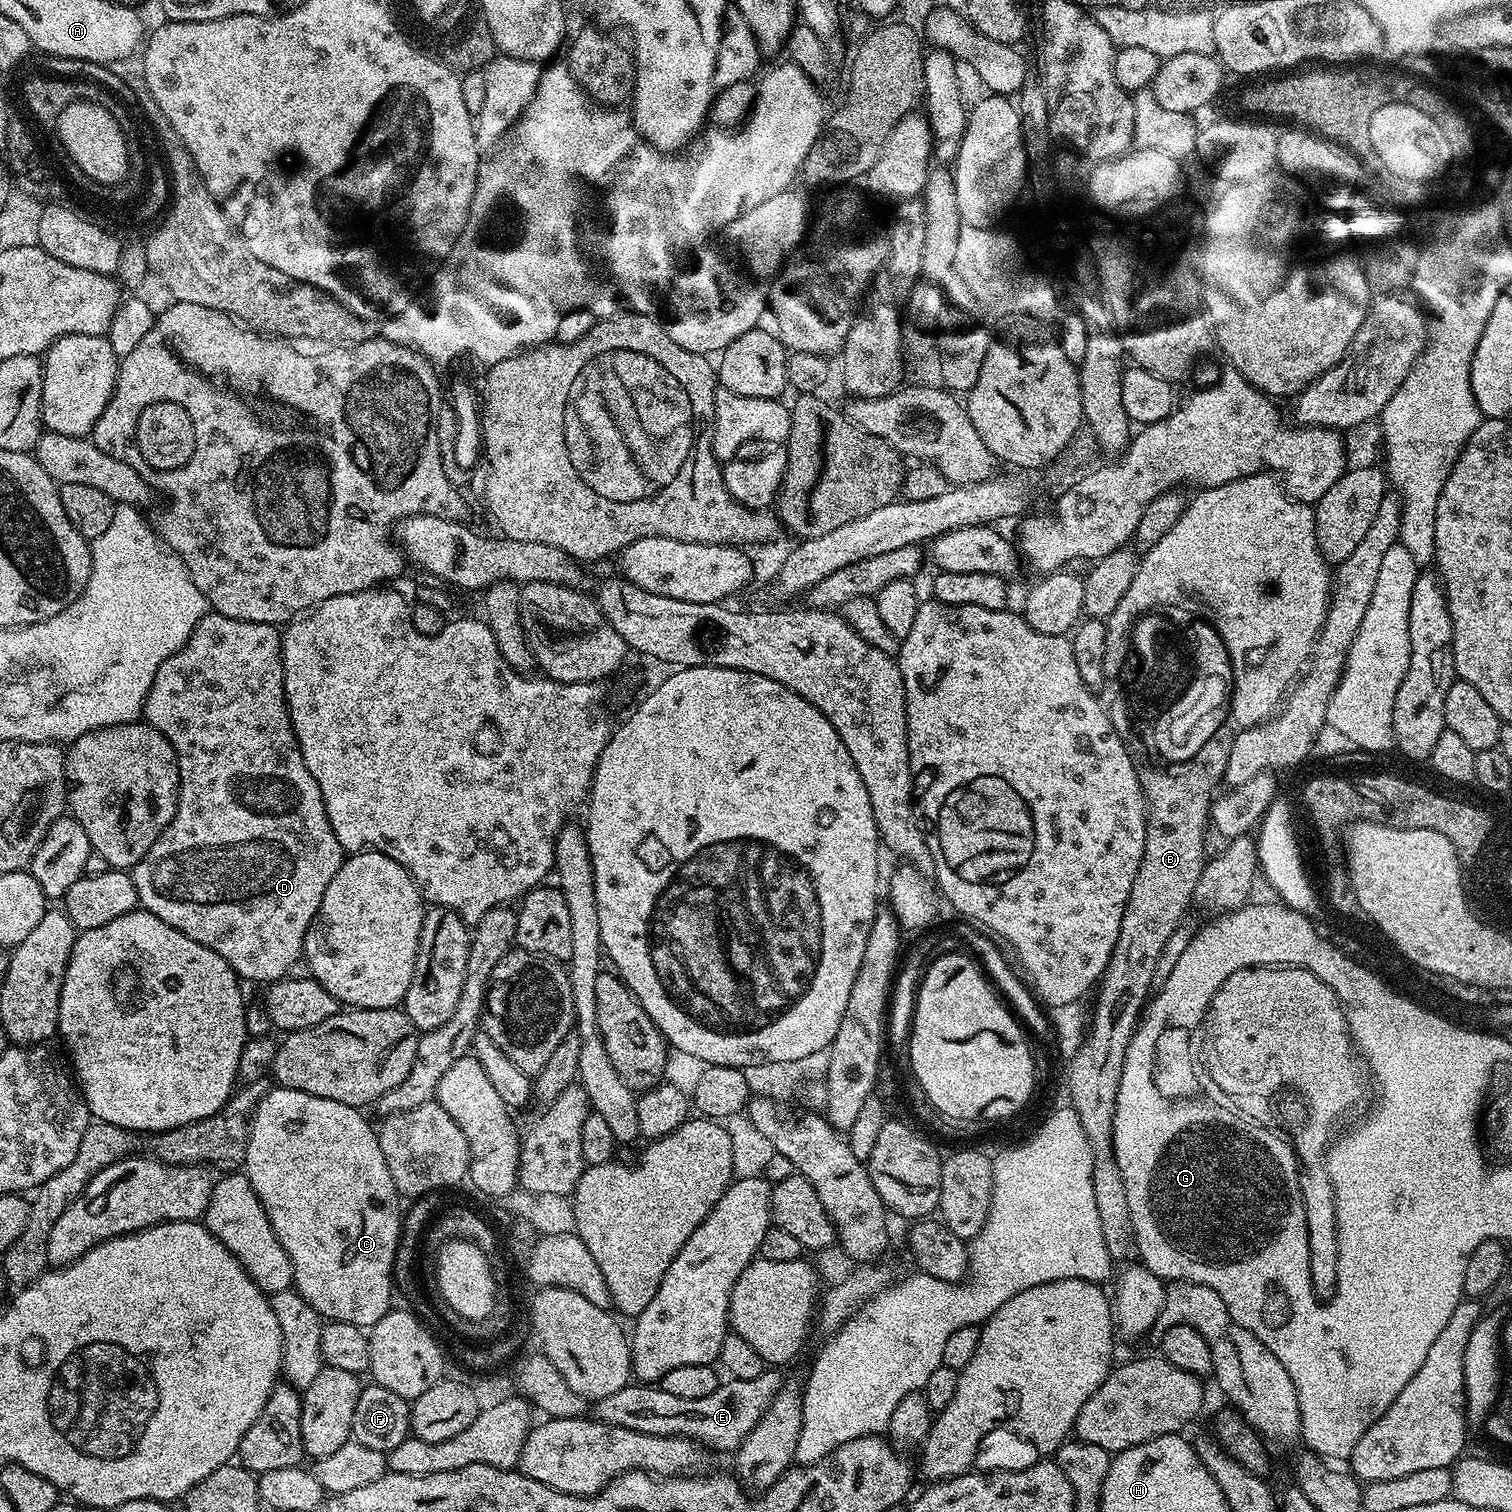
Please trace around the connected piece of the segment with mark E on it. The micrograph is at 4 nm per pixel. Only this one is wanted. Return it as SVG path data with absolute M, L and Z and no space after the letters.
M765 1370L753 1380L725 1379L706 1398L677 1398L675 1394L666 1394L659 1386L648 1382L629 1382L615 1394L606 1394L606 1398L595 1401L595 1419L610 1426L622 1426L626 1430L638 1430L638 1434L655 1436L685 1436L694 1440L705 1449L717 1448L720 1452L731 1453L758 1426L762 1414L774 1402L782 1379L776 1370Z

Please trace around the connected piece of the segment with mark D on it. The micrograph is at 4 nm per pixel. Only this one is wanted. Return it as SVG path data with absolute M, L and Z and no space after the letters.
M212 612L201 618L188 641L177 652L170 654L166 662L162 662L162 666L158 666L158 674L154 674L154 682L150 686L150 694L144 703L142 716L167 738L170 746L174 746L180 775L178 806L170 826L166 826L166 830L156 839L154 846L150 846L148 853L130 870L143 911L162 918L162 922L174 926L182 934L194 938L194 942L226 958L226 962L236 971L241 981L257 980L261 986L285 979L290 966L301 960L304 955L306 930L314 914L318 914L318 906L322 906L322 894L326 894L326 886L330 886L334 874L338 874L346 859L345 850L330 826L330 818L322 802L322 790L318 790L314 774L306 770L306 762L300 753L300 743L292 729L288 703L284 697L281 643L282 632L275 624L242 622L238 618L226 618L221 612Z

